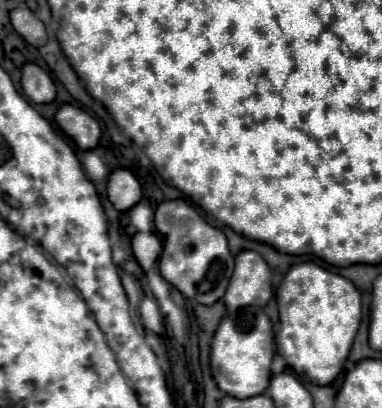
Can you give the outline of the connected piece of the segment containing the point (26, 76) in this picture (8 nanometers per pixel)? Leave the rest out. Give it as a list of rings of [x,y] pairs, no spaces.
[[[29,63],[23,67],[21,87],[33,103],[51,103],[57,95],[53,79],[35,63]]]

